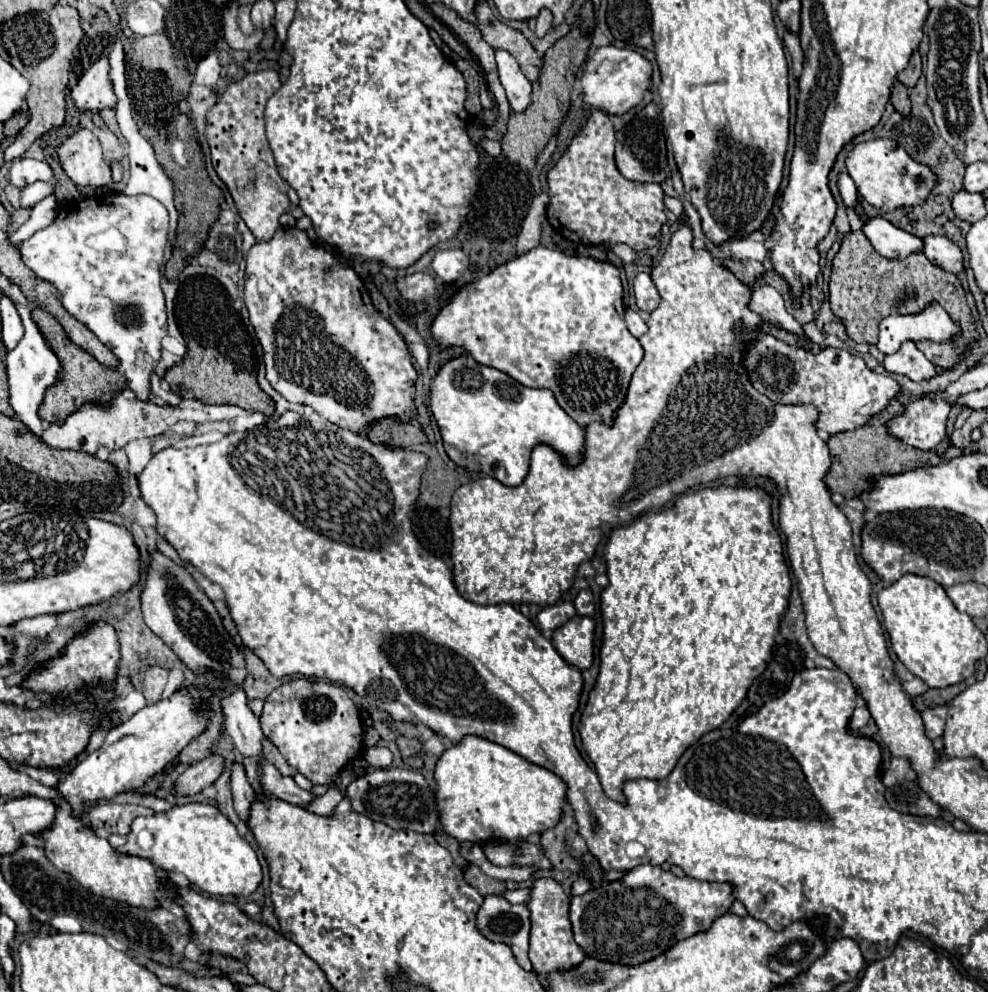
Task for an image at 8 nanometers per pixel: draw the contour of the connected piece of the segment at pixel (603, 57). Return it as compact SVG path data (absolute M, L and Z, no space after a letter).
M603 46L597 48L585 62L583 74L579 78L583 88L583 102L603 110L607 114L625 114L643 100L643 92L649 88L651 64L635 50Z

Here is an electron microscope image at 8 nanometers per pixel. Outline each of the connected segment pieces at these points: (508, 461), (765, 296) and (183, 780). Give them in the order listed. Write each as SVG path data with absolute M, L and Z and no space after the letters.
M459 356L449 360L433 378L431 386L431 412L439 424L443 446L449 458L467 468L469 472L481 472L485 476L497 478L505 486L519 486L529 470L529 456L537 444L553 448L563 456L567 466L577 466L585 456L585 430L557 404L555 396L543 388L527 388L515 382L511 376L483 366L473 358Z
M767 284L757 286L757 290L751 294L751 300L747 302L747 308L759 314L763 320L779 324L787 332L793 332L797 336L803 334L801 324L787 312L783 296L773 286L767 286Z
M207 756L195 764L191 764L183 774L177 776L173 784L175 796L193 796L199 794L203 788L211 786L219 774L223 772L223 758L221 756Z

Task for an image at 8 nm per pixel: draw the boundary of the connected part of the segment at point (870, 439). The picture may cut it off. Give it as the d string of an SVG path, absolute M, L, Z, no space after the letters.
M891 398L879 414L875 414L867 420L865 426L829 436L827 446L829 446L829 452L831 452L831 468L825 474L823 482L827 484L827 488L831 492L839 492L845 498L853 498L863 488L869 488L869 480L867 480L869 476L899 474L899 472L905 472L905 470L911 470L911 468L939 464L939 456L935 452L923 452L923 450L911 448L907 444L899 444L895 438L887 436L887 430L883 428L883 422L891 416L897 416L901 410L903 410L901 402Z

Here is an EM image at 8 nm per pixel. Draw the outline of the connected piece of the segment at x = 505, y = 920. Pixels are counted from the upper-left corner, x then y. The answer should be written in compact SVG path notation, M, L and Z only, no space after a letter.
M485 896L477 912L477 926L493 942L503 942L511 948L519 966L533 972L529 962L529 912L525 904L509 904L503 896Z

